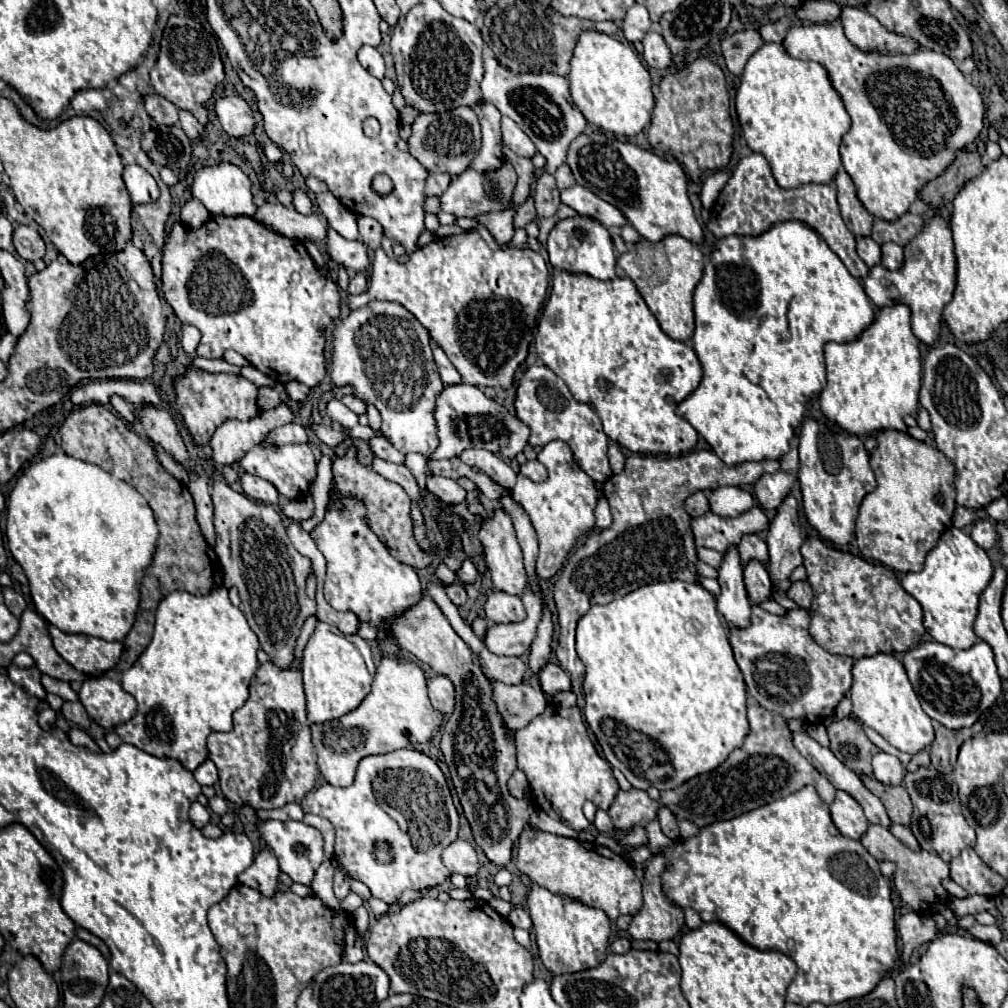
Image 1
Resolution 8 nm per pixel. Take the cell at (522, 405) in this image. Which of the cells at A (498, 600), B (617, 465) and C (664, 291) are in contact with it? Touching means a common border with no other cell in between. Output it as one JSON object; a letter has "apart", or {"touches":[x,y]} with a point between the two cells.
{"A":"apart","B":{"touches":[608,458]},"C":"apart"}

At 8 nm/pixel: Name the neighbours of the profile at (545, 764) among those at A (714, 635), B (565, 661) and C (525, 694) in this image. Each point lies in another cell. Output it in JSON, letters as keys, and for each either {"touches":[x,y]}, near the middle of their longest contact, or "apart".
{"A":{"touches":[584,719]},"B":"apart","C":{"touches":[533,718]}}

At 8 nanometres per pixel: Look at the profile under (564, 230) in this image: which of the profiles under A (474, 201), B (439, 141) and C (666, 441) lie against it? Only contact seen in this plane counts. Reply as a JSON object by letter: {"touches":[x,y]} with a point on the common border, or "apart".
{"A":"apart","B":"apart","C":{"touches":[584,274]}}

